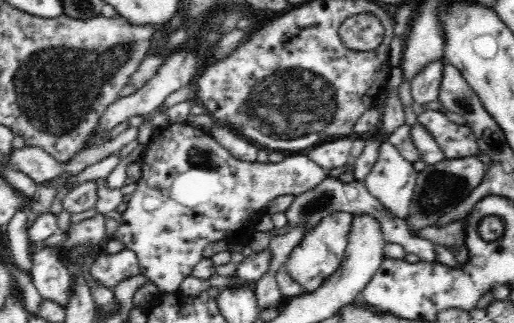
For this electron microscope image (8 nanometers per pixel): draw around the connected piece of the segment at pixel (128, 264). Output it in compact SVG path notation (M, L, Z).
M124 248L115 255L99 254L87 272L98 285L114 290L120 281L140 274L138 262L137 255Z

